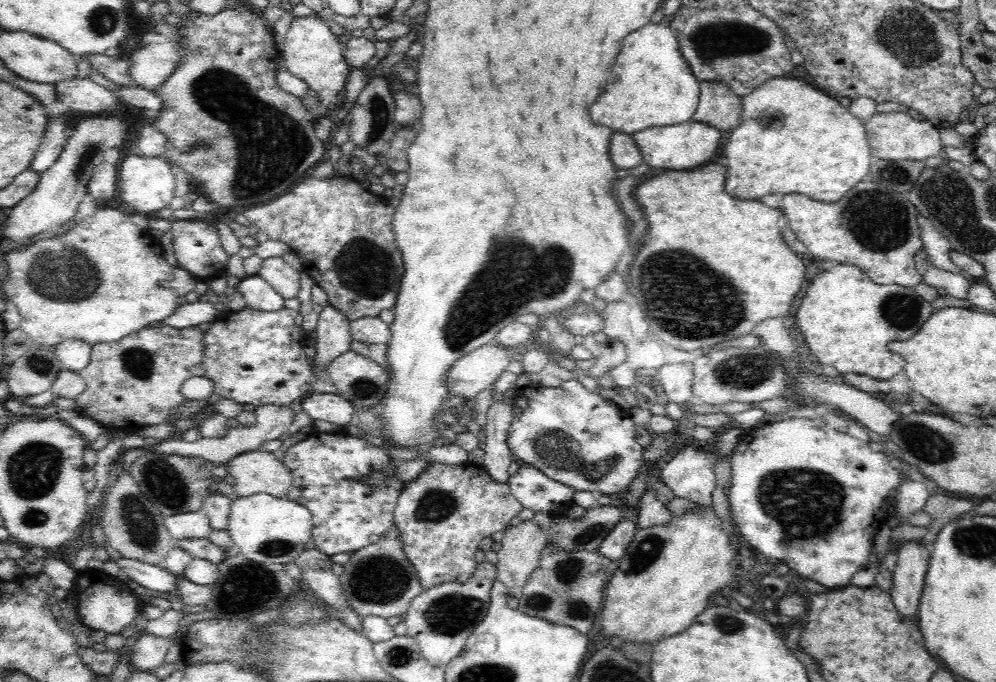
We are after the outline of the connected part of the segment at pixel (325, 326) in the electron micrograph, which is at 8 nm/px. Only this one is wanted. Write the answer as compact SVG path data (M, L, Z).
M330 304L322 310L315 328L315 334L313 335L316 340L316 354L313 358L312 371L316 373L316 376L318 372L328 370L338 355L351 350L350 344L353 341L353 336L349 327L350 321L344 313L340 313L340 310L337 310Z

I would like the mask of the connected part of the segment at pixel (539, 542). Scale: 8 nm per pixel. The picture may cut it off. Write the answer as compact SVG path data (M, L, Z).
M534 520L509 526L497 552L497 579L506 587L505 593L520 598L523 586L538 568L541 550L548 544L544 530Z

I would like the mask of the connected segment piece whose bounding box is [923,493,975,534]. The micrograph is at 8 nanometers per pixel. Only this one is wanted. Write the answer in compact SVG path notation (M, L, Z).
M936 493L929 496L923 510L928 512L932 520L934 520L930 530L934 534L938 534L949 523L950 519L954 519L955 516L963 512L971 511L974 506L975 504L968 502L968 500Z

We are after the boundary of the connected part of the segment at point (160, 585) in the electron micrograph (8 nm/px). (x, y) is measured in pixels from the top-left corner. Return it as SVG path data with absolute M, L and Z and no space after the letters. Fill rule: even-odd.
M120 555L115 560L120 570L125 570L129 578L150 590L156 590L166 596L174 596L176 593L177 575L172 574L160 565L148 564L140 560Z

